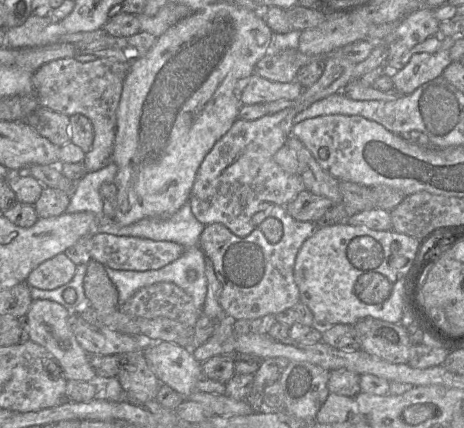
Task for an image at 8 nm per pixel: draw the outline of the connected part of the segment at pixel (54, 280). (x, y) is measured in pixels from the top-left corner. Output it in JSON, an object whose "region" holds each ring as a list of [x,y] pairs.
{"region":[[[63,252],[35,267],[28,275],[26,282],[29,287],[45,290],[55,289],[72,280],[76,266]]]}

